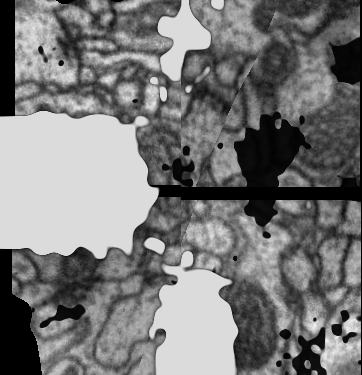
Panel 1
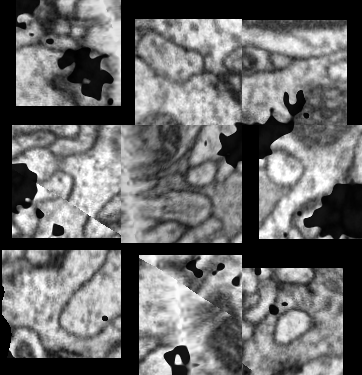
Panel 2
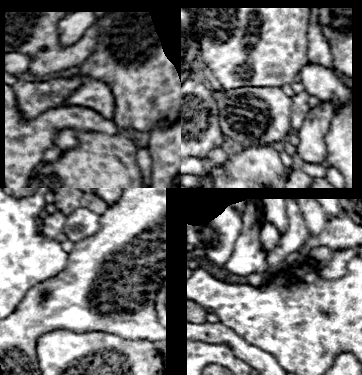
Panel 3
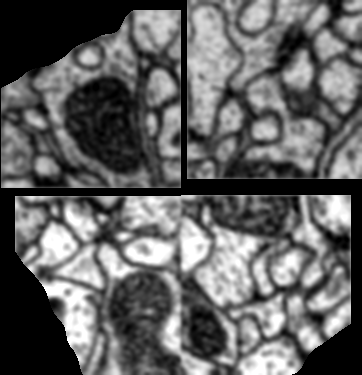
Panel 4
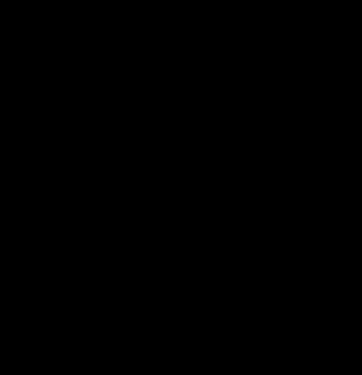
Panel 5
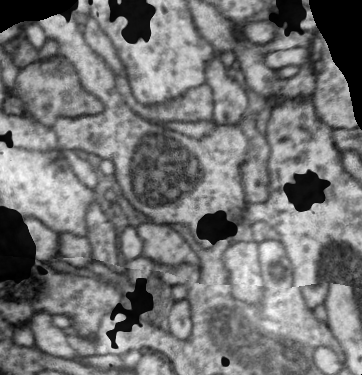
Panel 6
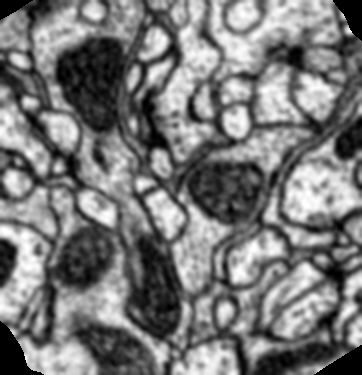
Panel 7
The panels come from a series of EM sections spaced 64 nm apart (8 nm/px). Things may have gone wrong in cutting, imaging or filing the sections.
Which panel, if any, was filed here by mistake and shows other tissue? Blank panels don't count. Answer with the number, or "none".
3

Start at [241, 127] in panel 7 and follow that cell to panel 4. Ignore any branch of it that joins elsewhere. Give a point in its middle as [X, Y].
[265, 129]

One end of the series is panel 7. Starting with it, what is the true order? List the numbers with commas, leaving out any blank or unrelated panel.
7, 4, 1, 2, 6

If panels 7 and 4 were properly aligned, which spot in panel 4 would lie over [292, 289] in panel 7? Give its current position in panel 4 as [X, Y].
[330, 299]

